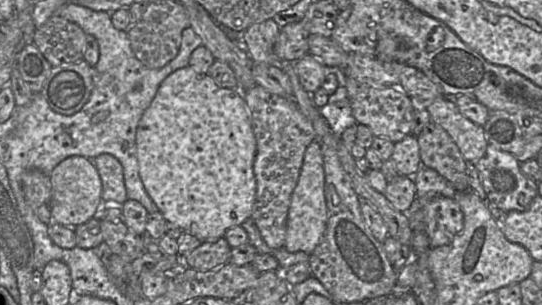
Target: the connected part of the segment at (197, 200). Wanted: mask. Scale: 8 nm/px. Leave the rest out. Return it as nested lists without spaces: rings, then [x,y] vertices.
[[[189,65],[174,71],[160,84],[150,106],[144,111],[139,121],[136,131],[136,148],[139,175],[150,198],[155,202],[166,221],[175,223],[183,231],[195,236],[200,242],[215,242],[223,238],[229,228],[241,226],[251,217],[256,195],[256,179],[253,171],[256,139],[243,93],[238,88],[220,87],[208,73],[202,74]]]

